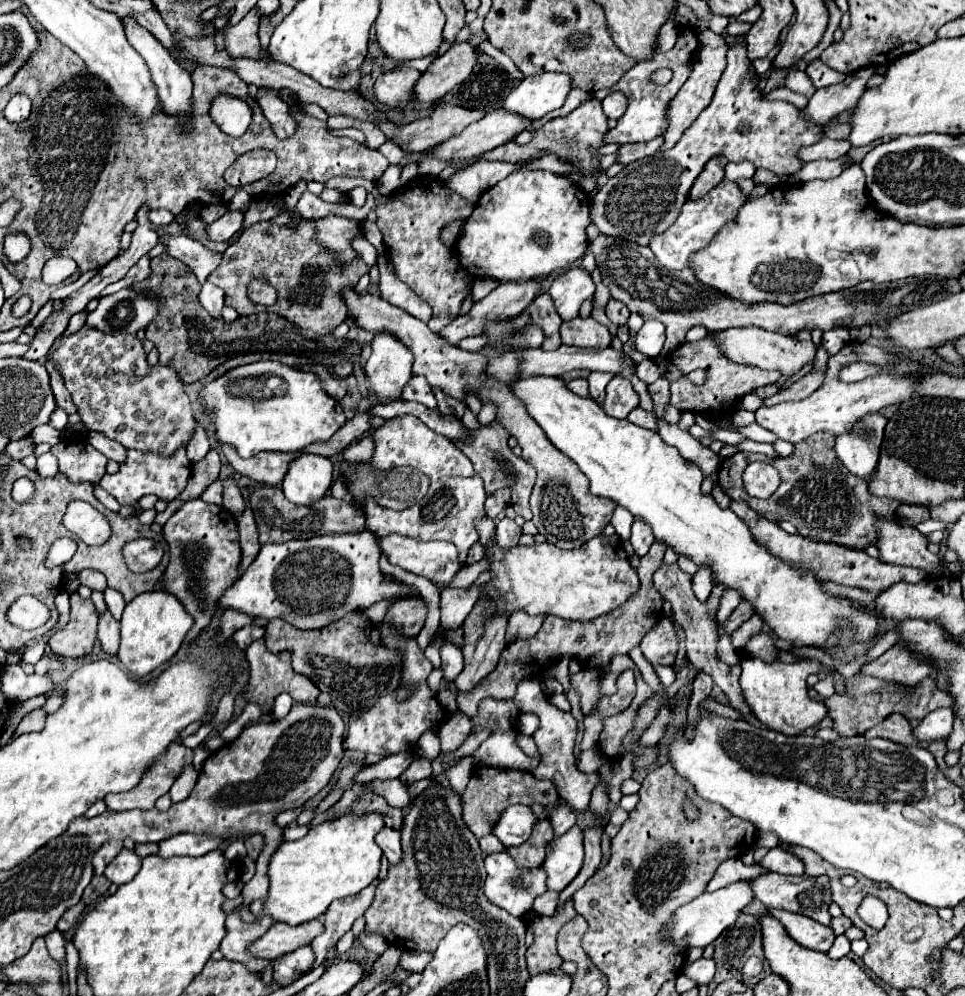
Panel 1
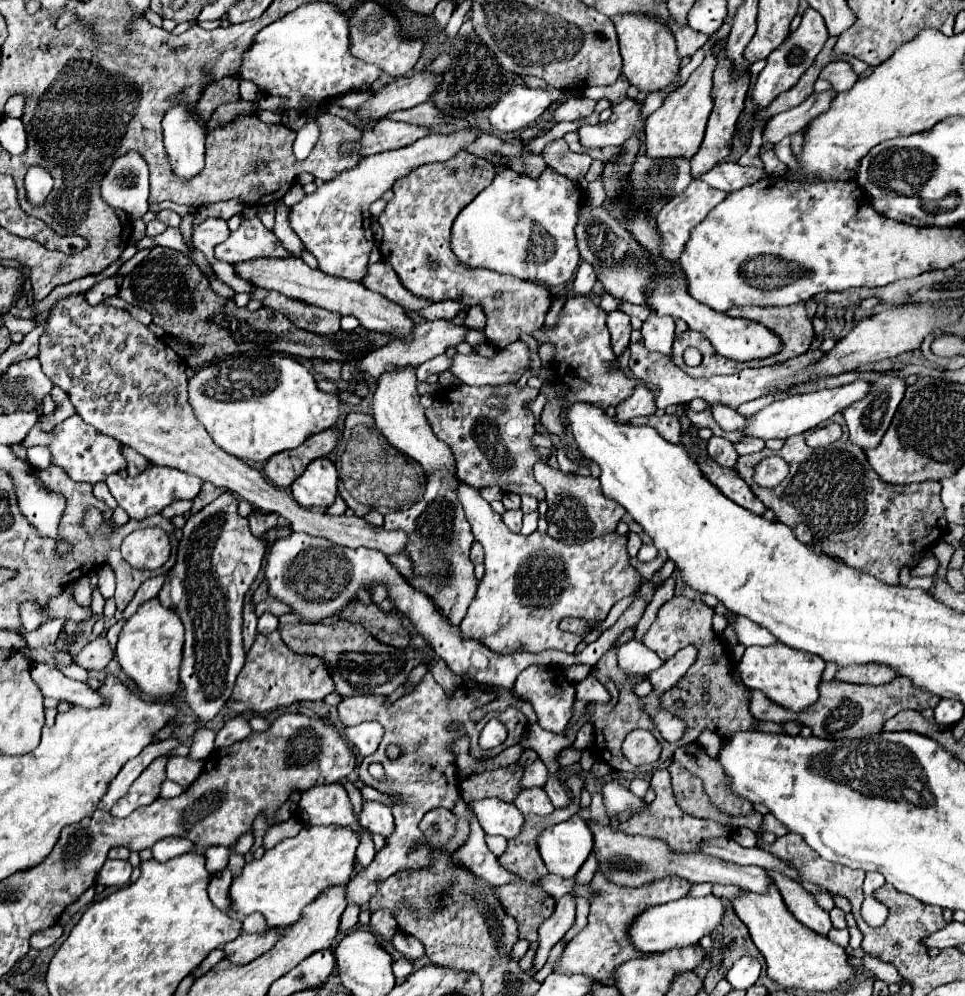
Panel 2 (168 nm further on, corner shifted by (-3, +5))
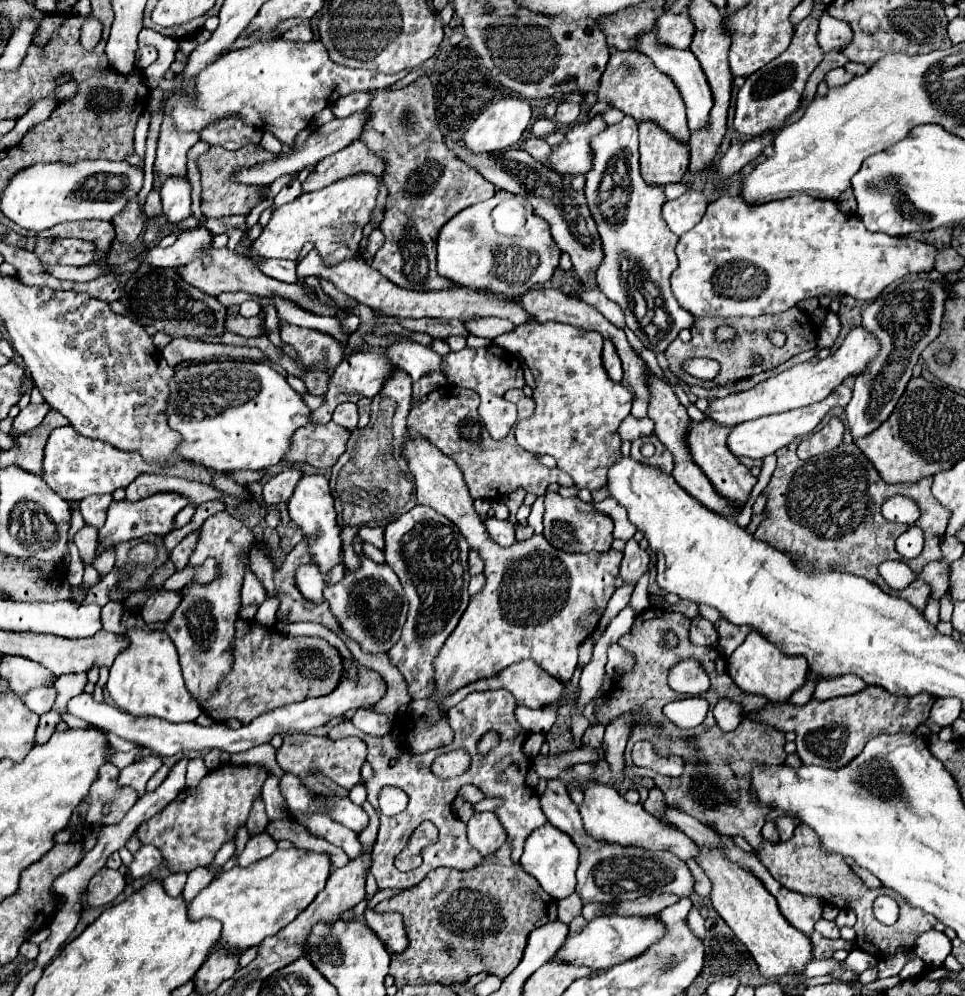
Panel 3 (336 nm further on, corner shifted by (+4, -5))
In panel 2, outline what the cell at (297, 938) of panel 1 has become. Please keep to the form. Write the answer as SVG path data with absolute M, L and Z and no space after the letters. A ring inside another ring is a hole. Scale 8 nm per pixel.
M268 930L266 936L258 936L258 934L240 934L238 938L234 938L232 942L228 942L222 950L226 954L226 958L232 962L232 964L248 964L252 960L256 960L258 956L262 956L264 952L268 952L276 940L278 940L278 930Z

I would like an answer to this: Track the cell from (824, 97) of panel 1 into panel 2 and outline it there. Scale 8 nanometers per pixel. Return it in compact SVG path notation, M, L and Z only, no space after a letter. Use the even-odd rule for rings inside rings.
M832 90L822 92L822 94L814 92L800 106L790 108L790 110L770 118L764 126L764 142L776 144L782 138L800 132L810 120L814 120L814 116L818 116L818 112L826 112L826 108L830 108L830 100L834 98L834 94L836 92L832 92Z

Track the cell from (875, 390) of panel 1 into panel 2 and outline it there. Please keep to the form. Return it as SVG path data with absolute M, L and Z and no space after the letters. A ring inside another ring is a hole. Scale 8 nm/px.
M854 380L846 386L838 386L832 390L816 390L810 394L796 394L796 396L788 396L784 400L776 400L770 406L762 408L760 412L756 412L748 418L744 434L750 438L762 438L762 440L770 440L770 438L786 440L794 434L802 434L806 430L816 428L820 422L826 422L828 418L832 418L836 412L842 412L852 402L862 400L866 396L866 392L870 392L870 384L864 380Z

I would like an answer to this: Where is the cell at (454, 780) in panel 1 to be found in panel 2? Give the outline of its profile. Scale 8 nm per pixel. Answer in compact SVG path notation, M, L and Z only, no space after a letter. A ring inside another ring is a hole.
M486 798L482 802L474 802L472 810L486 834L514 838L514 836L518 836L522 824L524 824L522 812L518 812L518 808L514 808L514 804L508 804L502 800Z

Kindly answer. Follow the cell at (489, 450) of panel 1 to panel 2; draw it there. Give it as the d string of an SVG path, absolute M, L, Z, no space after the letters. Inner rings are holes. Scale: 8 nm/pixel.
M516 382L512 384L502 384L498 388L494 386L466 386L460 384L456 388L442 388L434 394L434 402L430 408L426 408L426 418L432 424L434 434L450 444L454 456L456 456L456 466L458 466L458 478L474 488L486 488L486 486L498 486L506 494L532 494L538 500L544 500L544 488L534 480L534 464L540 460L546 460L542 454L536 452L536 446L530 442L530 438L536 434L534 430L534 414L526 404L530 404L538 396L538 390L526 386L518 388ZM492 394L502 394L508 400L508 410L498 412L496 408L486 406L486 398Z

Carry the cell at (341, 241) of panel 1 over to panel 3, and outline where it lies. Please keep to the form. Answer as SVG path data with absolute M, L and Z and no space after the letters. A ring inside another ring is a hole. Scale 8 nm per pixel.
M363 172L341 178L321 190L301 194L295 202L275 208L273 218L253 244L253 254L261 258L297 260L303 246L311 242L327 266L337 266L339 262L357 258L361 254L359 242L363 238L363 228L375 210L381 182L383 176Z

